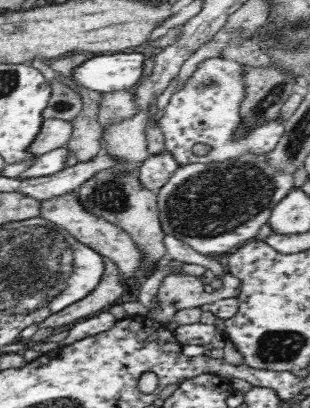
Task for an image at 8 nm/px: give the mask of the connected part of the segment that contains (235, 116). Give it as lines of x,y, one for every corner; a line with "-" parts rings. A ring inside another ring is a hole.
222,56
205,58
197,64
181,88
171,95
159,116
159,123
165,135
166,150
177,157
180,165
223,161
242,156
245,151
269,153
275,150
277,142
285,134
285,119
279,116
274,118
272,124
243,127
241,104
247,98
247,69
241,62
228,61
-
197,144
207,144
209,151
205,155
195,154
193,148

